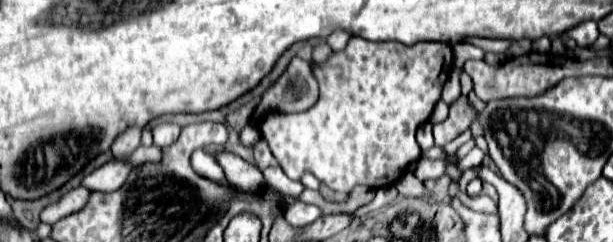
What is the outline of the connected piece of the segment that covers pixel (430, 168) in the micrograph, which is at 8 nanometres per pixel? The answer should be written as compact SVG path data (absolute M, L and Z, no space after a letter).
M446 155L444 159L434 159L434 161L430 161L430 159L422 159L422 161L418 163L418 169L416 169L414 175L416 175L420 181L438 179L438 177L442 177L442 175L446 173L448 163L456 165L456 161L458 161L456 155Z

